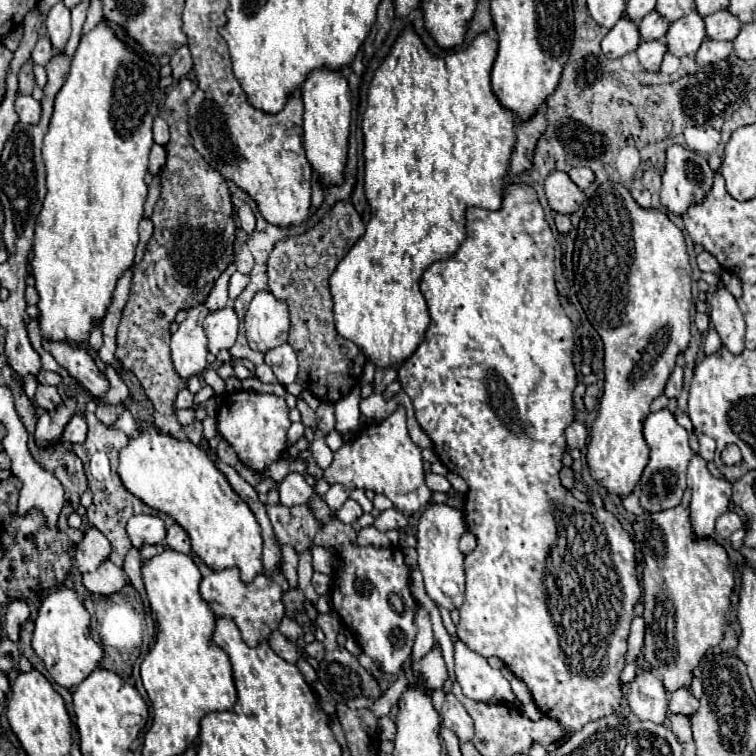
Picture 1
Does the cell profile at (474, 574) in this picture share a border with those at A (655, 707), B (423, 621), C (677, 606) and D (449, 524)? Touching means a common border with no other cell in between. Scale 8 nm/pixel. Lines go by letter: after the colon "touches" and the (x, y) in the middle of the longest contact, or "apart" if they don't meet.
A: touches (623, 691)
B: apart
C: touches (634, 544)
D: touches (465, 582)

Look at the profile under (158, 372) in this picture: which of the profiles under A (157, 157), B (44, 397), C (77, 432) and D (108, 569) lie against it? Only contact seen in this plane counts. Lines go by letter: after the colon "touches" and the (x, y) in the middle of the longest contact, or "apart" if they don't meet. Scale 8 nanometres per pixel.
A: touches (165, 159)
B: apart
C: apart
D: apart

